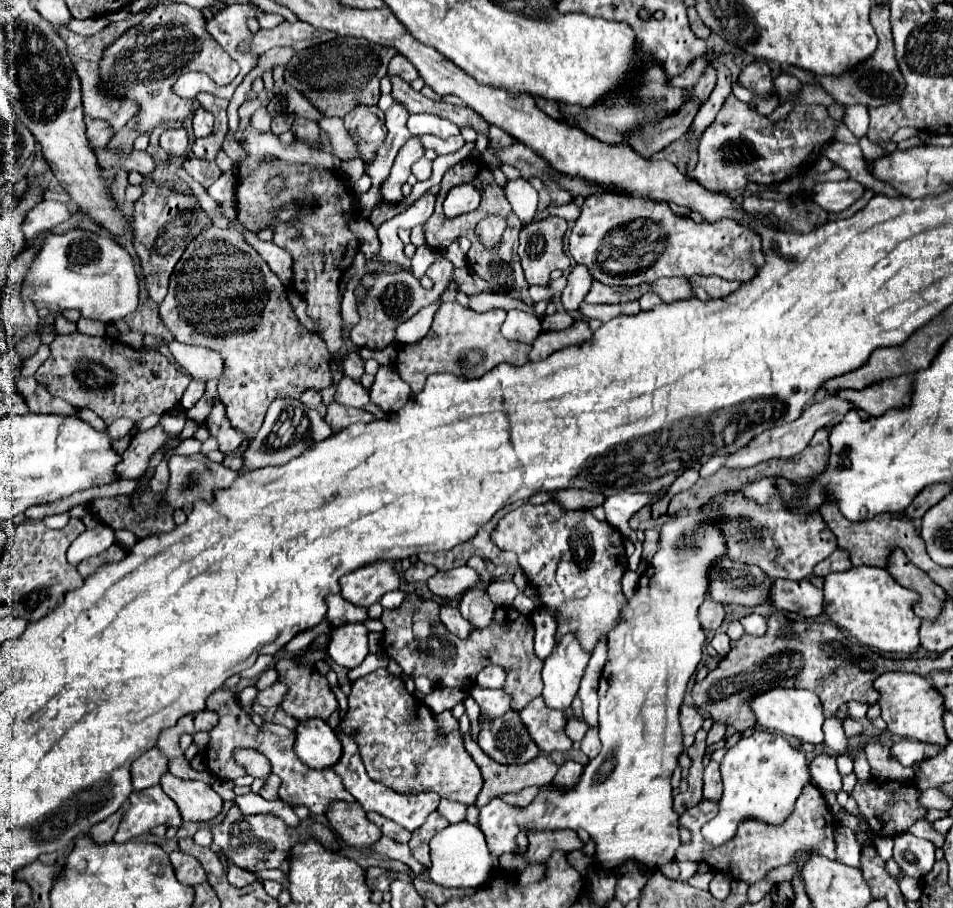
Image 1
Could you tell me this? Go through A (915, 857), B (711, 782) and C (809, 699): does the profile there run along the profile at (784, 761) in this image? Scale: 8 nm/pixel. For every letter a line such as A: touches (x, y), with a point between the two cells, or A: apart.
A: apart
B: touches (721, 781)
C: touches (775, 732)

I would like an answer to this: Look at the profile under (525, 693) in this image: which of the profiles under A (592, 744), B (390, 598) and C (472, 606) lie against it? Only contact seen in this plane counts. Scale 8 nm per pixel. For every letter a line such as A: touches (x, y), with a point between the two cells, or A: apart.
A: apart
B: touches (394, 607)
C: touches (486, 625)

